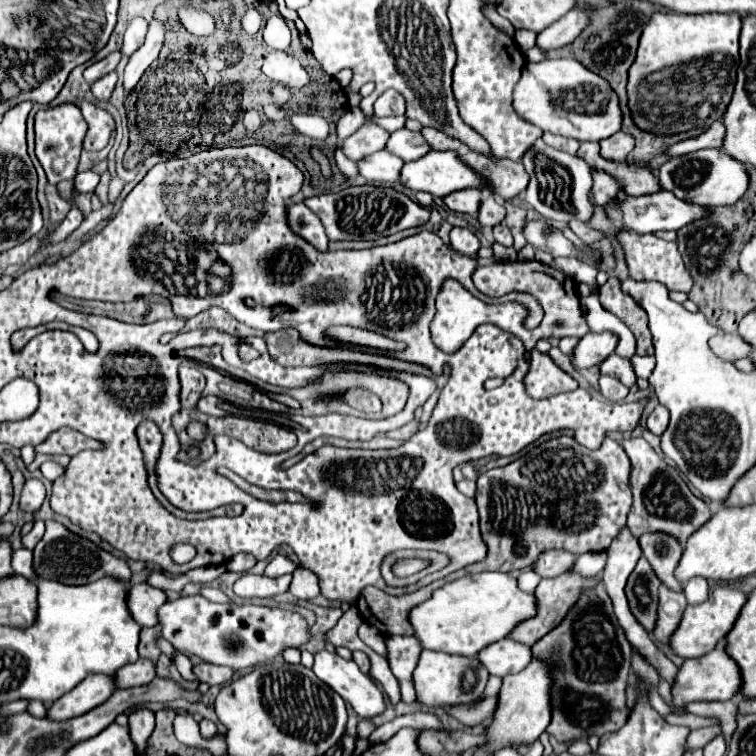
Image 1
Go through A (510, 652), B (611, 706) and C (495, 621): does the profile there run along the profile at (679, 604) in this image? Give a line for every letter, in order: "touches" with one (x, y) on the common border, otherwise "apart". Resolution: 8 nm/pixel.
A: apart
B: apart
C: apart

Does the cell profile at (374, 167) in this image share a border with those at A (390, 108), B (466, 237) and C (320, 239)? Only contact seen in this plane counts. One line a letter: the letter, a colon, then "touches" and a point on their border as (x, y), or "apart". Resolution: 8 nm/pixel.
A: apart
B: apart
C: apart

